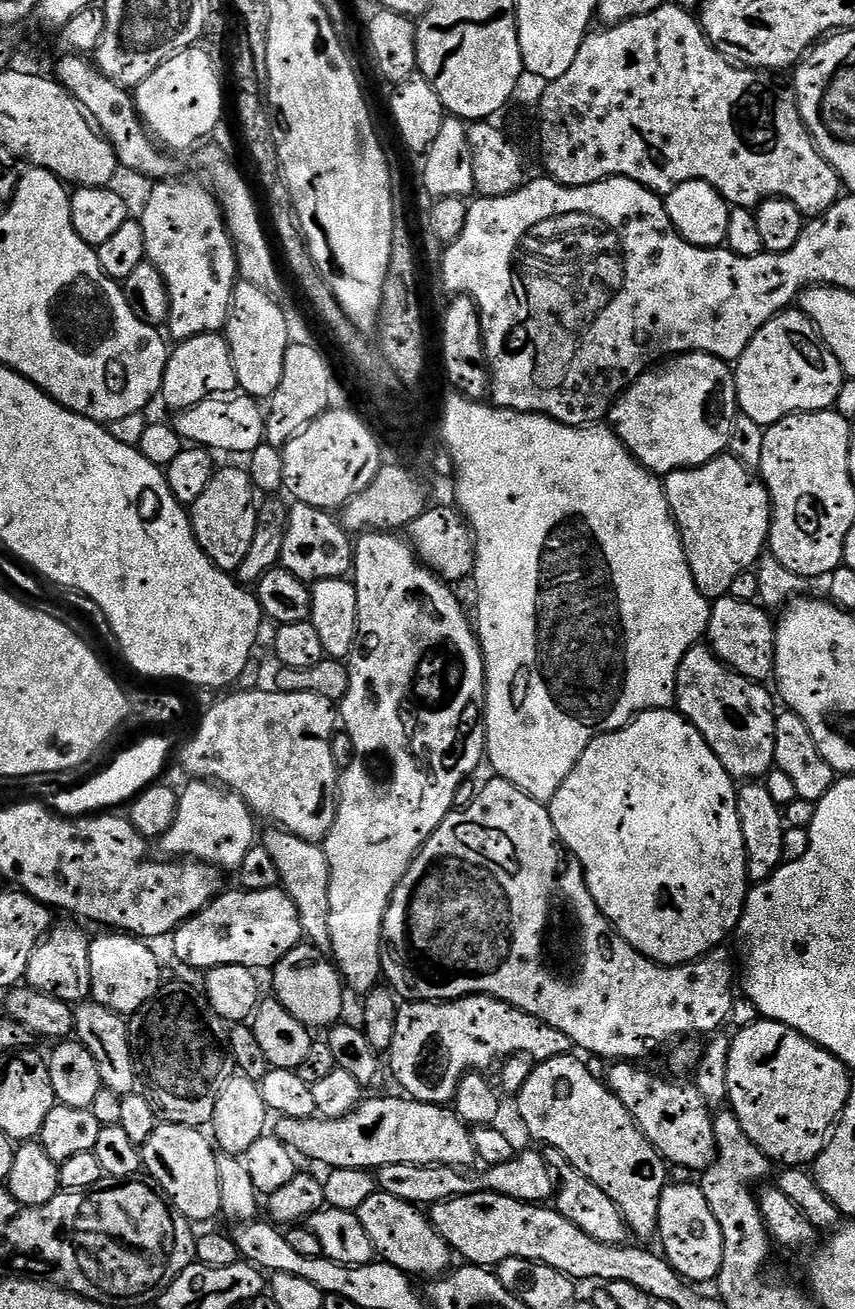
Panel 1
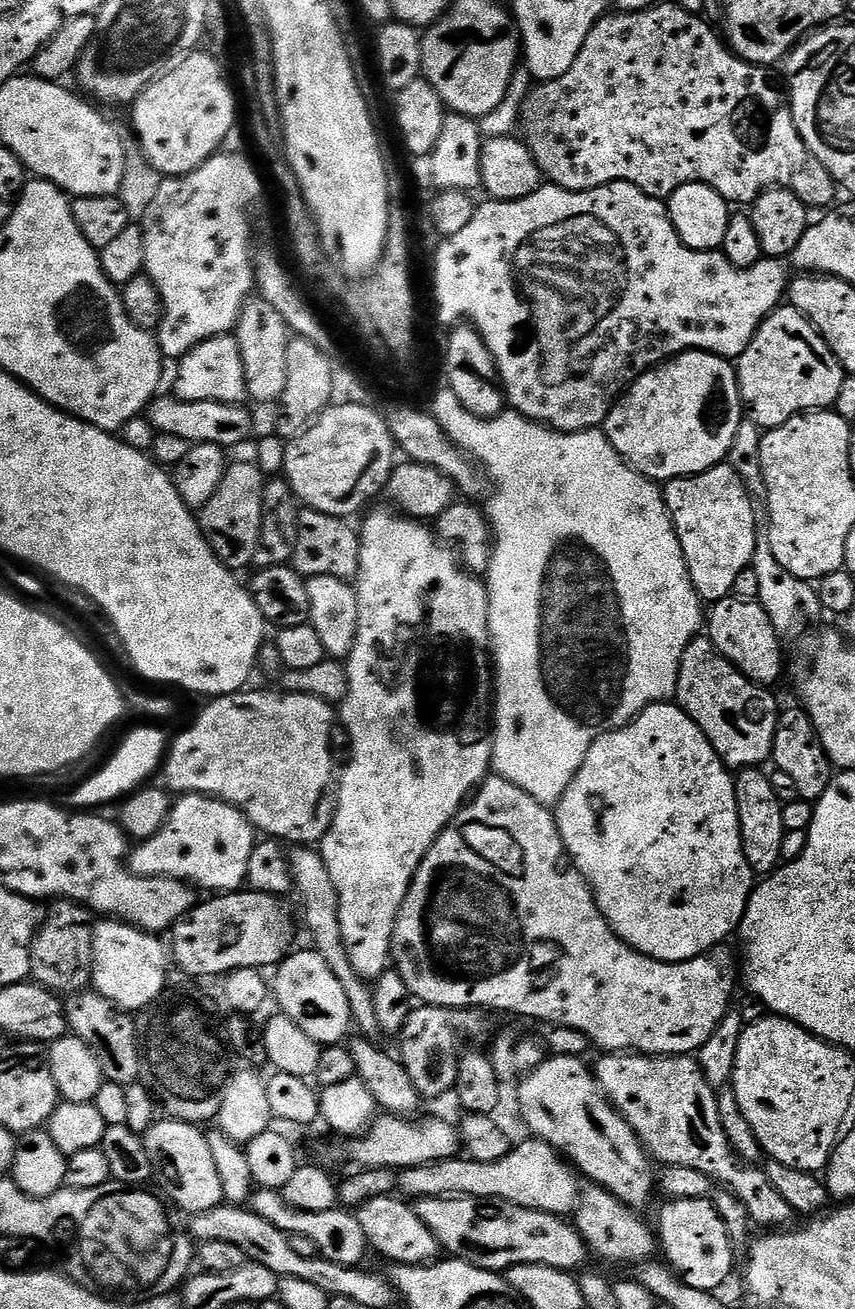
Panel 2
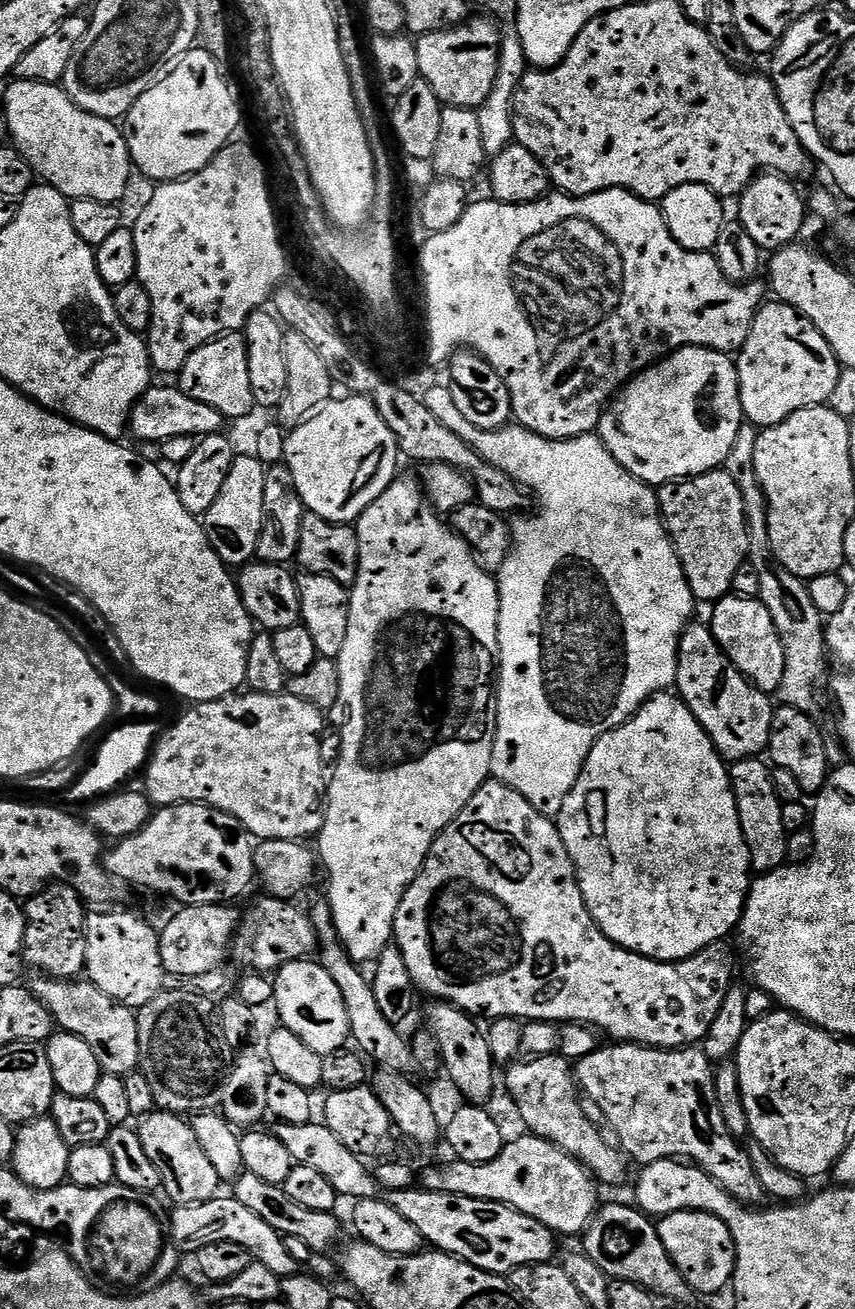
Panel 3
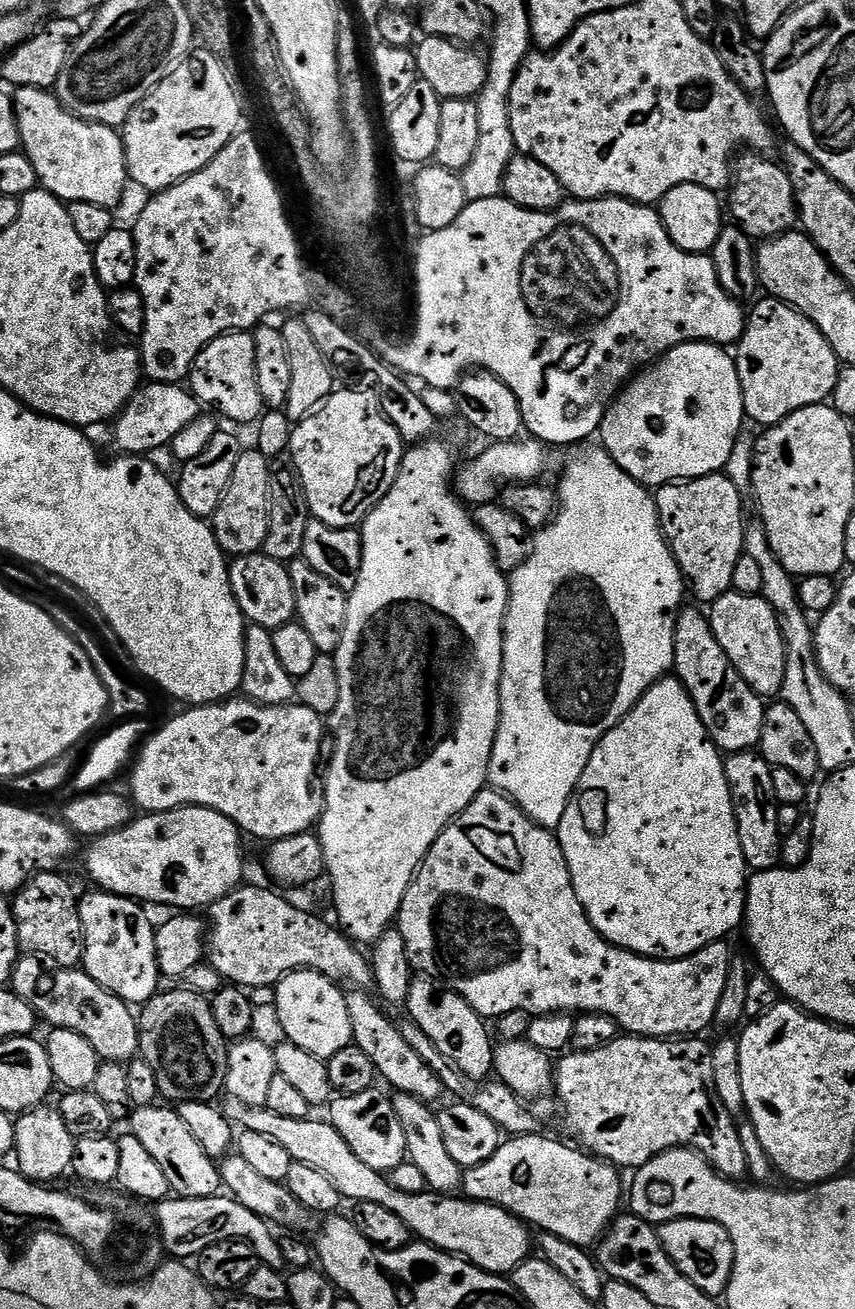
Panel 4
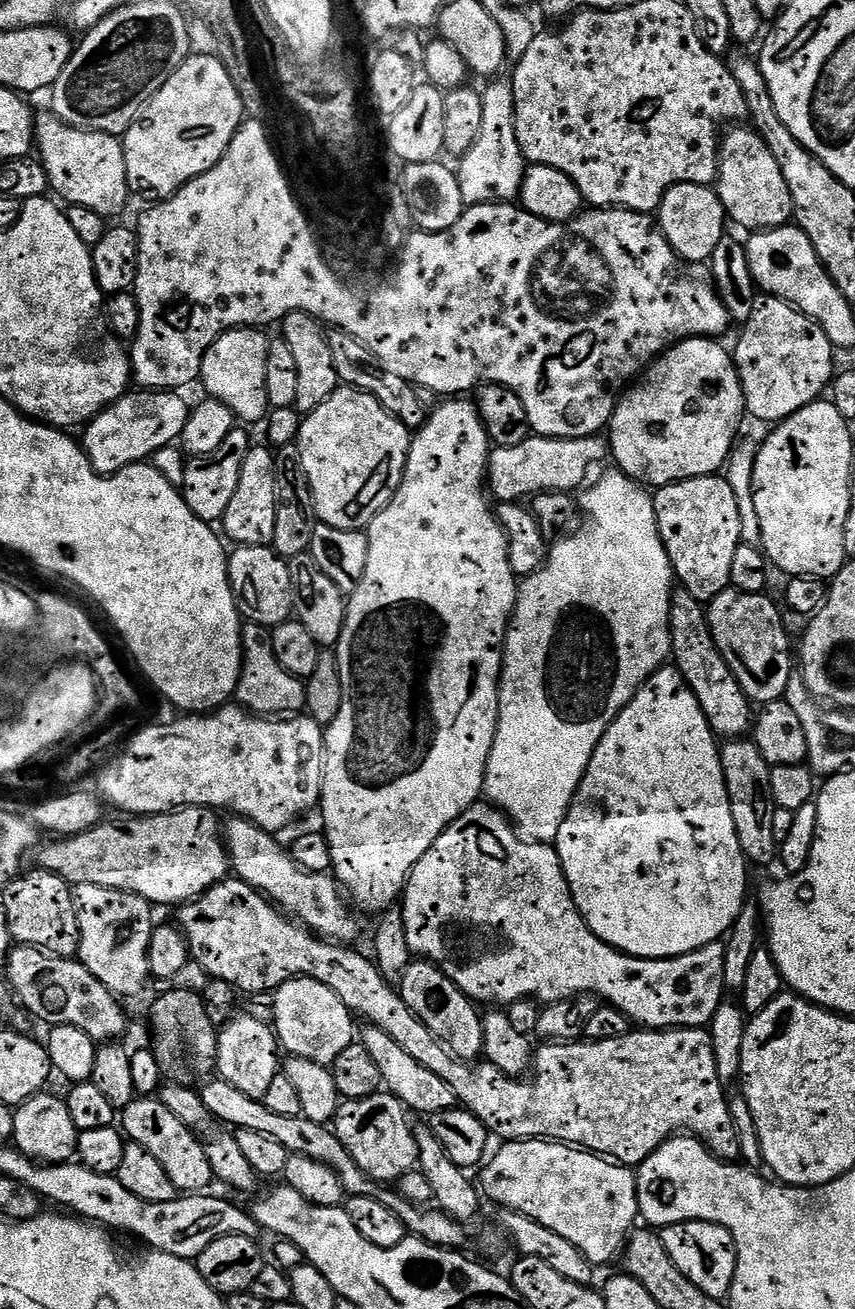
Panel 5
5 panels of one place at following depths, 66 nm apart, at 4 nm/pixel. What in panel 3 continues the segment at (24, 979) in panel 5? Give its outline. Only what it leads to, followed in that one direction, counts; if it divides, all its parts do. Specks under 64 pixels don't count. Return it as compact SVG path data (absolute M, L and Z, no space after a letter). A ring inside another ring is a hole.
M44 974L35 978L37 980L30 984L32 995L48 1007L57 1029L81 1036L86 1046L94 1050L94 1058L98 1058L101 1073L126 1077L139 1069L138 1022L133 1009L110 998L110 994L102 994L98 986L84 978L57 980Z

